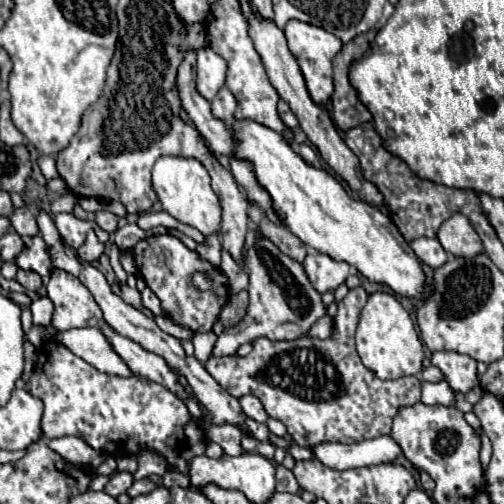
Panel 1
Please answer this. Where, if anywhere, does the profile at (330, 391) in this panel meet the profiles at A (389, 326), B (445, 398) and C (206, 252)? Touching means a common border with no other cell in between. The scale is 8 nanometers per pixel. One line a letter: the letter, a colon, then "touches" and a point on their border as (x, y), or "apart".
A: touches (360, 358)
B: touches (421, 390)
C: apart

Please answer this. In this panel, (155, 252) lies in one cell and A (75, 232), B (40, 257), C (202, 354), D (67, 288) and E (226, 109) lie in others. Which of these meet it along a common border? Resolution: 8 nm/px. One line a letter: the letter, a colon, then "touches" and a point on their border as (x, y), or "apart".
A: apart
B: apart
C: touches (203, 332)
D: apart
E: apart

